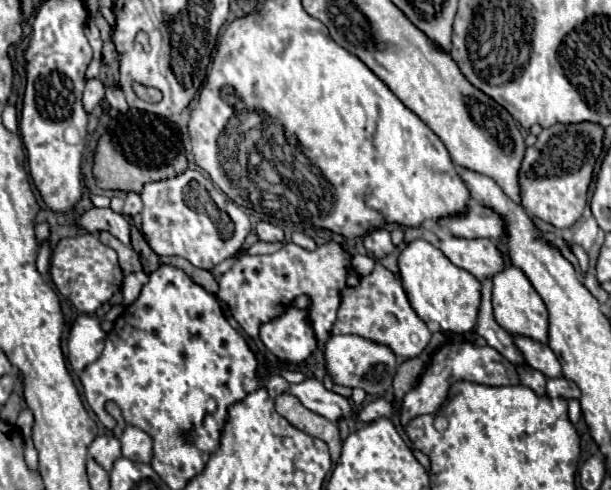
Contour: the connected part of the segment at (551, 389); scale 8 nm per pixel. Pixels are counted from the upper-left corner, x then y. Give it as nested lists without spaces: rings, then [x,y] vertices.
[[[565,376],[559,378],[549,378],[547,380],[547,396],[561,396],[561,398],[579,398],[581,392],[577,388],[577,384]]]

